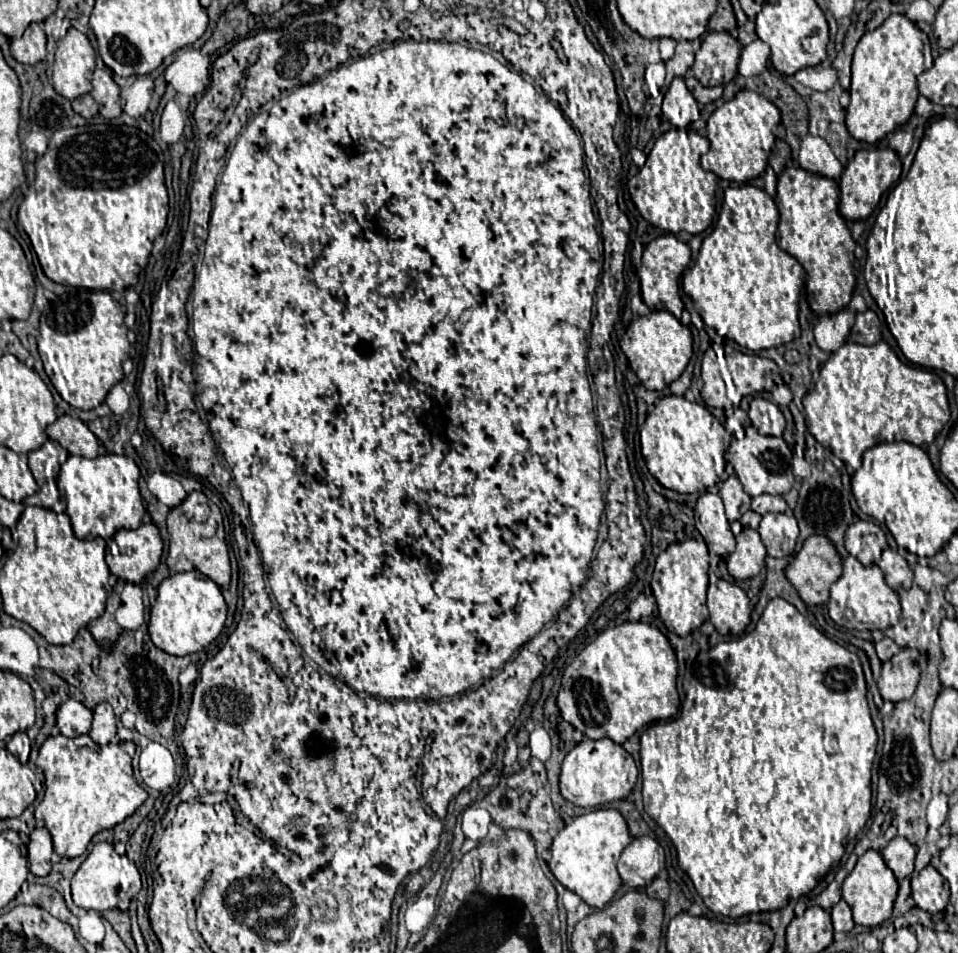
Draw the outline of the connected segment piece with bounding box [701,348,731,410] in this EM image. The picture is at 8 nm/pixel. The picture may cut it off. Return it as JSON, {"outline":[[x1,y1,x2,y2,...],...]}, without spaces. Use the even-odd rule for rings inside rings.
{"outline":[[711,348,703,356,701,380,703,380,701,396,703,396,707,406,711,406,711,408,723,408,723,410,731,408,731,402,725,396,725,382,723,382,721,374,719,374,719,364,717,364,715,352]]}

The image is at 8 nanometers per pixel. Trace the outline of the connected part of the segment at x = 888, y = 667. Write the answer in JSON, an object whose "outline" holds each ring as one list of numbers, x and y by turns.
{"outline":[[903,648,899,654,887,660,883,664,883,672,877,682,883,700,889,702,909,700,919,684,921,662,923,662,921,652,913,648]]}

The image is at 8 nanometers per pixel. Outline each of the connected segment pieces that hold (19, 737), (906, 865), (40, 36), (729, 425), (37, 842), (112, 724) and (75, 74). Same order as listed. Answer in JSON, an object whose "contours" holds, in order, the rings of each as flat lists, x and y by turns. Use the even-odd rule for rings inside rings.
{"contours":[[[17,732,7,742,7,750,22,764,26,764,29,760,32,745,33,741,28,737,26,732]],[[893,838,893,842,889,842,881,854,887,866,895,872,897,880,911,876,915,862,915,846,907,838]],[[29,24,25,34,17,40,11,42,11,56,21,62,21,64,29,64,29,66,35,66,37,62,41,62,47,54,45,50,45,32,41,30,39,24]],[[734,417,726,418,724,427,729,433,734,436,734,438,738,440,743,439,745,436,744,426]],[[43,826,35,828,31,832,31,842,29,842,29,870,35,876,49,874,51,854,53,854,53,842,49,830,45,830]],[[103,702,93,710,93,726,89,730,89,736,95,744,105,746,109,744,117,734,117,716,113,714,111,704]],[[69,28,67,34,59,40,53,64,53,86,57,94,73,100,91,90,91,78,95,70,97,52,91,46,89,38]]]}

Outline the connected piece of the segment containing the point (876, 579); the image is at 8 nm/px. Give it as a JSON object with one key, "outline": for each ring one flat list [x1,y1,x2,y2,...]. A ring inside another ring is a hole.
{"outline":[[849,556,843,562,843,576,831,586,831,598,829,598,829,616,845,626,845,628,855,628,855,630,887,630,889,626,897,624,901,618,901,604,899,596,889,588,885,582,885,572,879,566,863,566,857,558],[845,610,853,612,853,618,845,618]]}

